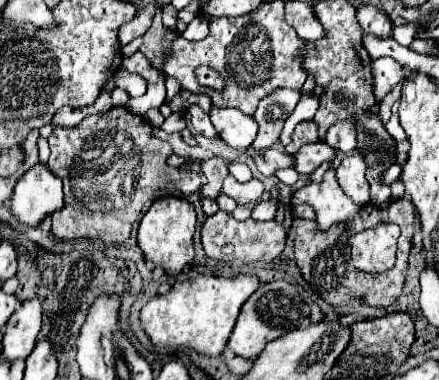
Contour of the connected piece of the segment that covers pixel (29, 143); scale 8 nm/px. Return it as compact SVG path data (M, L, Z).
M32 129L28 133L28 137L22 141L22 151L24 151L24 163L20 167L20 175L30 169L32 165L38 163L38 137L40 137L40 131L38 129Z

